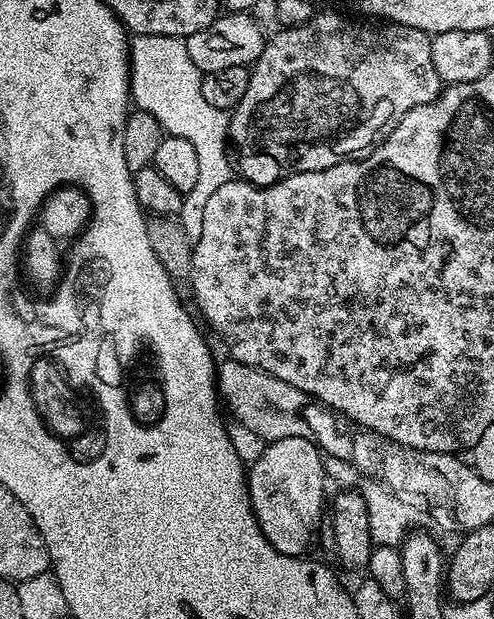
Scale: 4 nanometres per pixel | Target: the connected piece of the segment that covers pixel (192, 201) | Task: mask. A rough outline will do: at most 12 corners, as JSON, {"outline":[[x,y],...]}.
{"outline":[[181,36],[129,41],[130,99],[188,138],[200,178],[185,193],[196,238],[204,202],[232,178],[230,117],[208,106]]}

